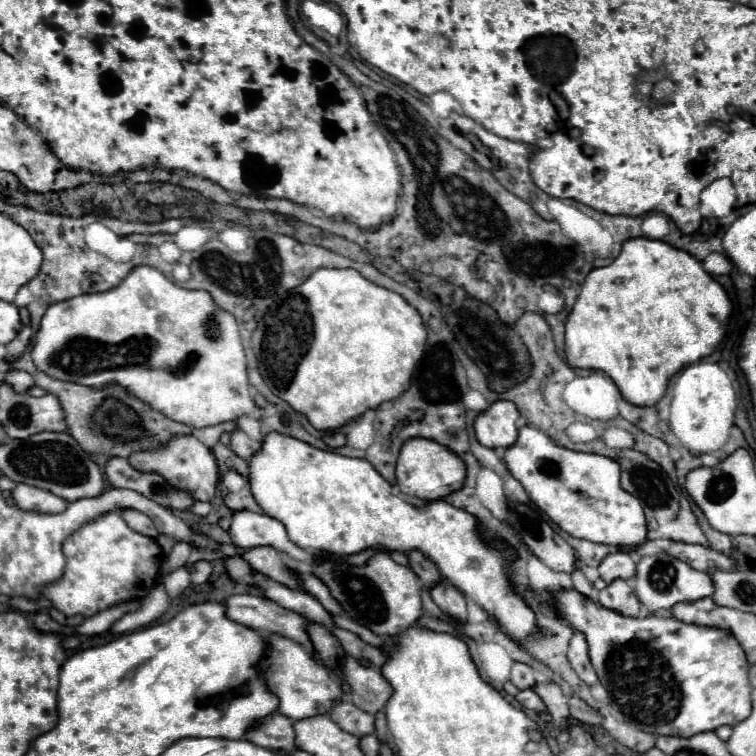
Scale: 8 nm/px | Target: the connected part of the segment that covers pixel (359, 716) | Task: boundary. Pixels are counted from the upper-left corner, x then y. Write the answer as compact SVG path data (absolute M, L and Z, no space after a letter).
M343 698L335 700L333 708L329 710L329 716L341 730L353 736L367 736L375 732L375 716L359 710L349 700L343 700Z

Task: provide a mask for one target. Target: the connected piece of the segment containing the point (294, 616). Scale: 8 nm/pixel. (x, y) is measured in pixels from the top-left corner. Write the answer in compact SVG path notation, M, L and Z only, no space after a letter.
M235 594L225 598L225 616L259 634L279 634L299 642L303 648L313 652L311 640L305 632L305 620L297 612L291 612L277 602L251 594Z

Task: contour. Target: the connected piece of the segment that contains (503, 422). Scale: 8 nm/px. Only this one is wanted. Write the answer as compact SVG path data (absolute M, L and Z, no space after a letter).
M507 400L493 402L473 422L479 444L487 448L497 448L497 446L509 448L511 444L515 444L517 418L519 418L519 412L513 402L507 402Z

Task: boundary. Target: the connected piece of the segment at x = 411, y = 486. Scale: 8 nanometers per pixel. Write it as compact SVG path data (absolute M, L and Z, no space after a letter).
M413 438L403 444L403 452L397 460L397 486L407 496L417 496L421 500L437 500L443 498L463 486L465 480L465 464L441 444L425 438Z

